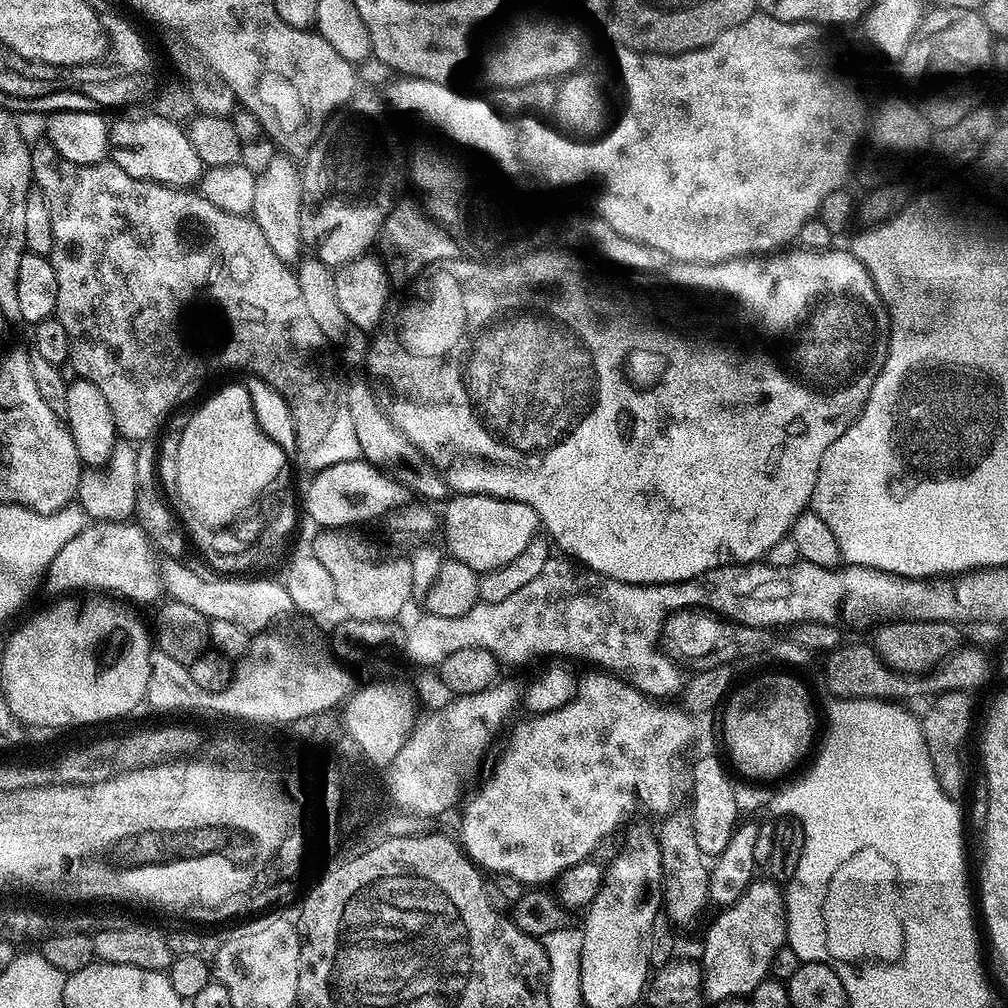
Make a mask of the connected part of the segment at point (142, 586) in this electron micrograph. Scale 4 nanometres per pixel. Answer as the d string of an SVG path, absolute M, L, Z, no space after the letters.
M102 521L89 523L58 554L54 554L54 562L50 562L46 577L46 588L56 594L72 594L77 590L95 590L100 594L111 594L116 598L123 598L133 605L155 605L162 596L162 576L158 571L158 560L154 557L154 548L149 543L146 534L135 522L120 523L118 521Z

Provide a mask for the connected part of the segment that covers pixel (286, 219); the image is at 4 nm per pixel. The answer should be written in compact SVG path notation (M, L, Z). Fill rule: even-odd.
M276 154L264 170L256 173L254 206L251 219L262 230L270 250L282 258L282 262L292 266L301 259L302 245L302 172L297 161L287 154Z

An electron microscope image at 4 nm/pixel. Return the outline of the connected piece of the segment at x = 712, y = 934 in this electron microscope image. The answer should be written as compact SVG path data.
M755 879L738 902L719 911L704 938L701 969L709 1001L747 997L771 973L774 954L785 947L787 920L781 887L771 879Z

